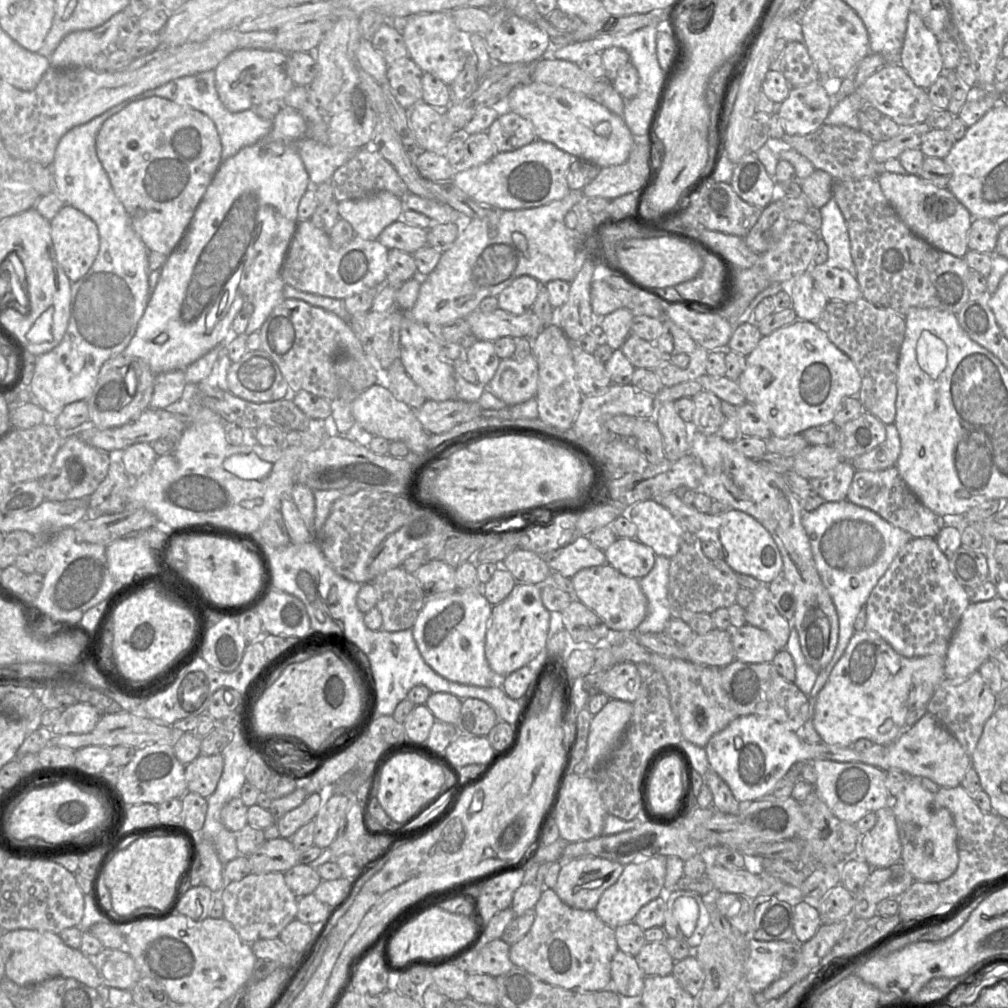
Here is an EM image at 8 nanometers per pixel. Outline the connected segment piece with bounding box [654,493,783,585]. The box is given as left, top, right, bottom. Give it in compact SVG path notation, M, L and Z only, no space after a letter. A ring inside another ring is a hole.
M674 493L654 500L673 515L684 531L693 533L701 541L714 543L721 552L721 558L735 573L752 576L768 585L782 572L783 559L776 542L770 532L749 514L736 509L720 515L704 514L698 512L693 505L686 505Z

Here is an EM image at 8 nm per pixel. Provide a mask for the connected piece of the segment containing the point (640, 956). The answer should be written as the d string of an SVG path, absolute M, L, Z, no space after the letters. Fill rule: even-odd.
M646 942L635 958L645 976L672 974L675 961L664 942Z

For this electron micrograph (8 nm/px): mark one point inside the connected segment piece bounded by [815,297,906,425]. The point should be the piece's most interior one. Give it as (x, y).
(870, 336)

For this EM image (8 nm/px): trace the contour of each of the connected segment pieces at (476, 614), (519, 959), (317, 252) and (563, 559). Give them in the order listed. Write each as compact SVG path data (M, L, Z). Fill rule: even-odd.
M456 589L451 593L439 593L427 597L412 627L413 638L424 661L442 677L461 684L487 687L498 683L498 677L485 657L485 638L492 605L476 589Z
M543 888L534 910L536 918L528 933L510 946L509 956L514 966L525 969L546 983L568 990L600 991L610 988L612 960L618 951L615 929L604 923L595 910L579 910L568 906L551 888Z
M310 219L300 221L290 242L281 269L284 283L320 296L344 300L386 283L389 249L379 240L366 240L357 235L341 248L331 245L329 234L317 228Z
M579 536L572 543L557 550L551 551L546 555L540 556L543 557L553 572L560 572L563 576L568 578L572 578L578 571L583 568L600 566L607 563L604 551L594 546L587 536Z

